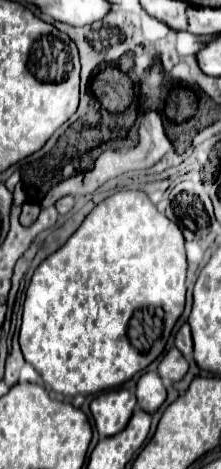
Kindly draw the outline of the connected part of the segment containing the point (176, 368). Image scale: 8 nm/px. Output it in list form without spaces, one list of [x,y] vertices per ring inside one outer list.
[[[170,348],[164,354],[164,358],[160,360],[160,366],[158,366],[158,374],[162,378],[172,380],[172,382],[182,380],[182,376],[186,374],[186,370],[188,370],[188,362],[182,356],[182,352],[178,352],[178,348]]]

